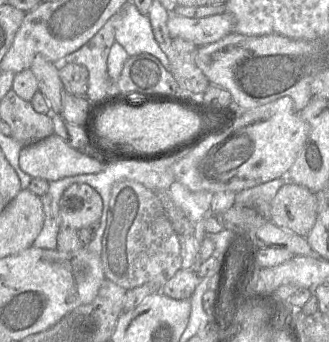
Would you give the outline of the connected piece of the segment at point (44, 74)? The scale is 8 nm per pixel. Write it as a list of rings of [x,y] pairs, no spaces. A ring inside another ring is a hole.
[[[36,55],[30,66],[35,75],[39,92],[44,95],[51,106],[52,114],[59,115],[62,108],[64,88],[59,76],[58,66],[42,55]]]

